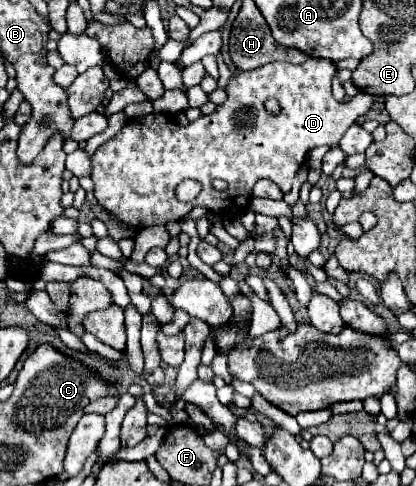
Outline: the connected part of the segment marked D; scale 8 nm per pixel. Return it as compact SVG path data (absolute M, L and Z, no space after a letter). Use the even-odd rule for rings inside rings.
M308 57L302 65L292 63L266 63L254 71L236 71L226 87L226 101L216 107L214 113L202 115L188 125L180 125L174 115L166 113L150 113L144 117L130 119L122 131L96 149L92 155L92 181L94 195L98 203L110 213L118 215L124 223L144 229L150 225L166 225L170 221L182 221L182 217L196 205L206 207L214 215L234 217L240 211L236 199L248 201L252 197L252 187L258 179L274 181L282 193L292 189L292 181L308 159L308 153L314 147L338 147L344 131L362 115L366 115L376 99L366 93L358 93L349 102L338 103L332 97L332 77L336 73L336 65L328 59ZM266 99L276 99L280 103L280 113L272 115L266 111ZM184 179L196 179L202 183L200 195L192 203L180 203L174 195L174 189ZM212 179L224 179L228 183L226 191L216 191L212 187Z

